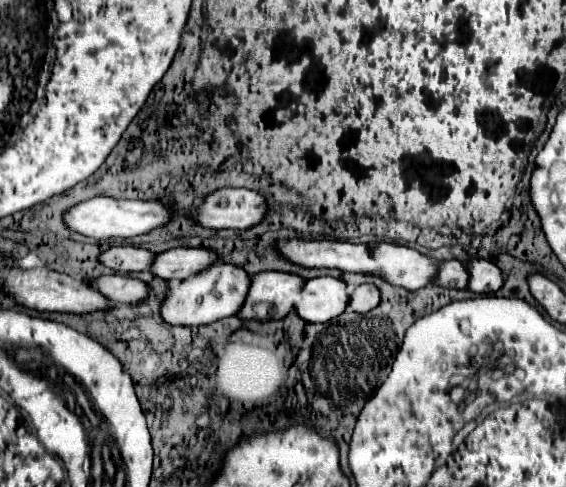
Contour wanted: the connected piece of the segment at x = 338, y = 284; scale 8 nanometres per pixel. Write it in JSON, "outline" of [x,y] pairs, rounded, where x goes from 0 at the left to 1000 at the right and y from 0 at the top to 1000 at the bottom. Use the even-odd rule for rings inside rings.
{"outline":[[[553,571],[542,575],[518,641],[539,661],[581,661],[599,649],[617,620],[610,579],[592,571]]]}

